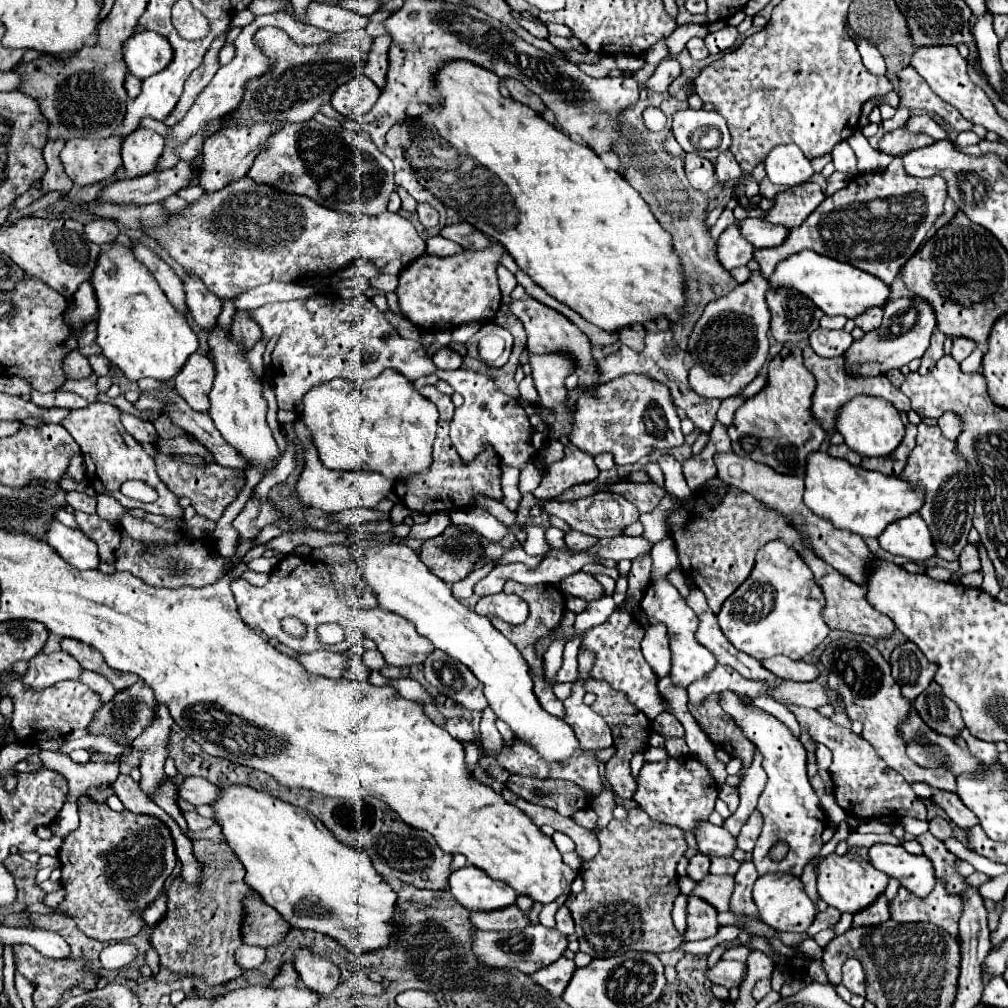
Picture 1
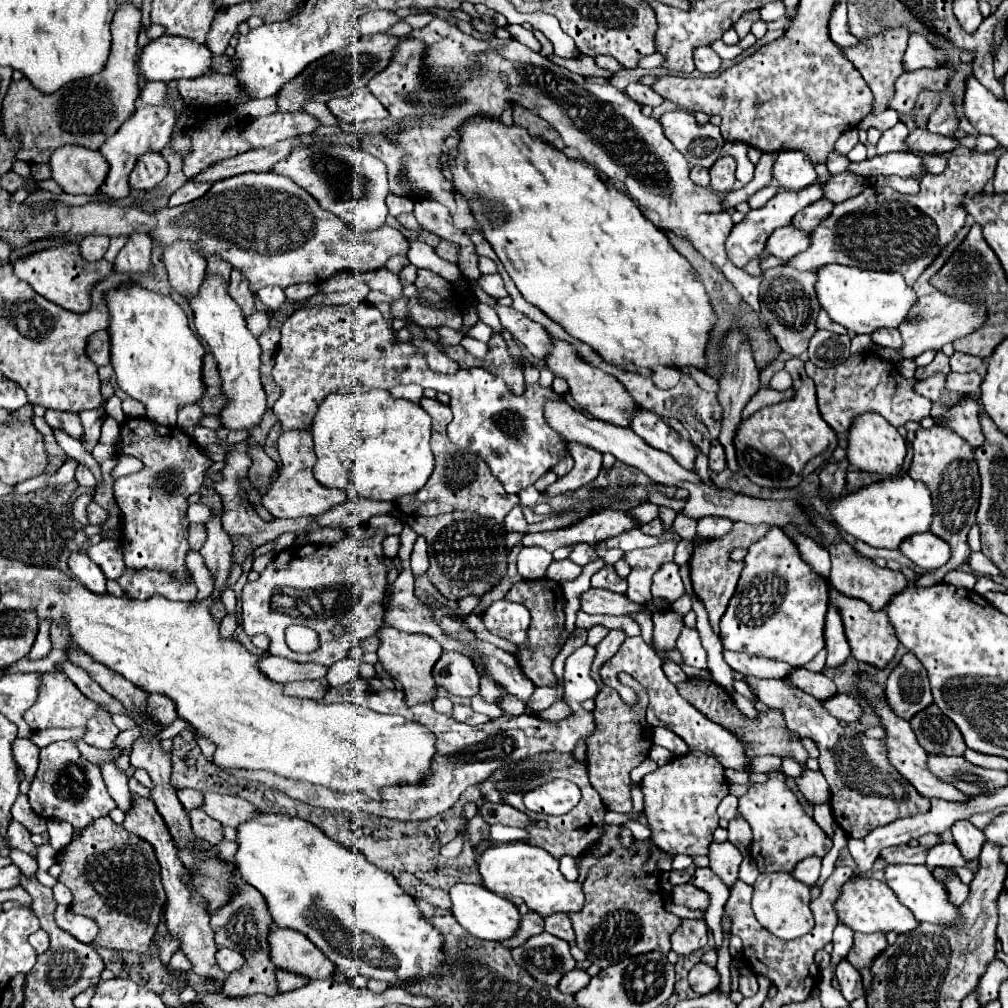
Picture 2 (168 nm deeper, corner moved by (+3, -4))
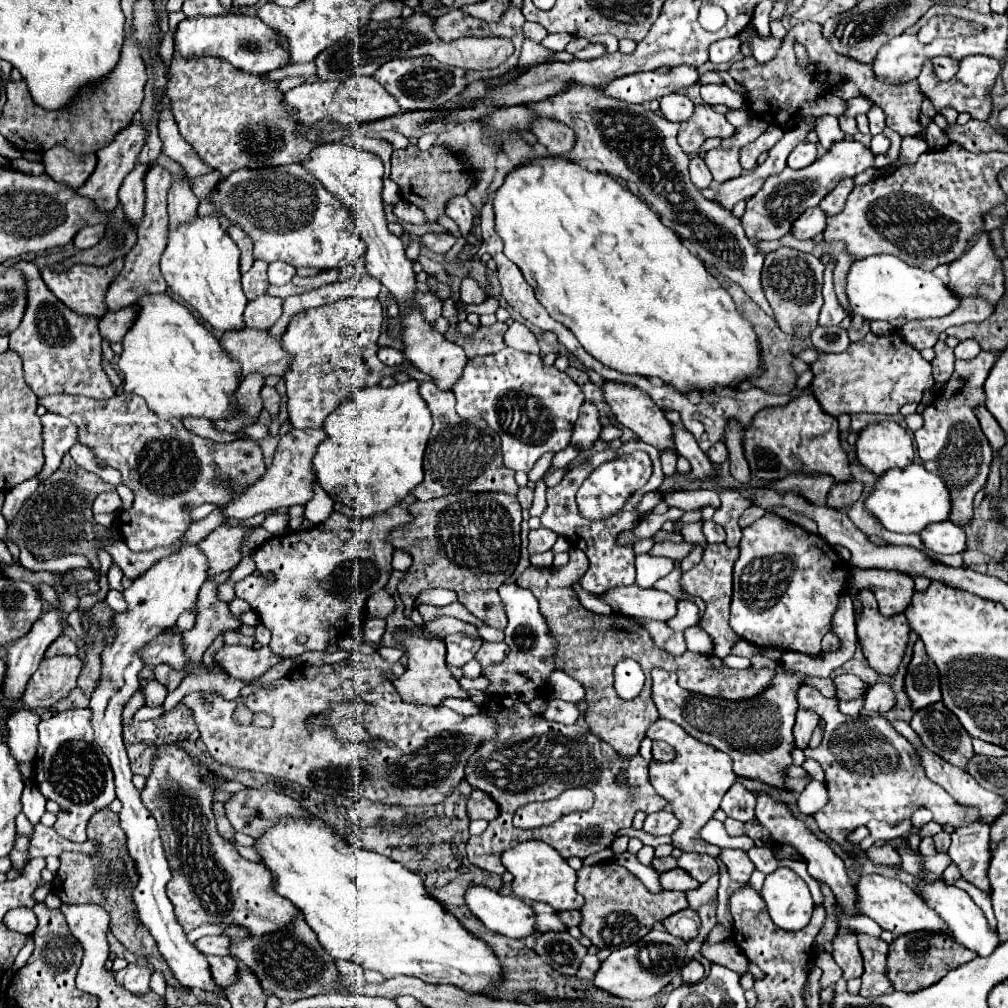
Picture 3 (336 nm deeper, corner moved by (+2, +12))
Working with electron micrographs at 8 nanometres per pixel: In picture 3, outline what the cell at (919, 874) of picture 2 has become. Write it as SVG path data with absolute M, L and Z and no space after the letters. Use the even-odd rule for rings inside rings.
M919 880L919 888L921 888L923 900L949 924L949 930L951 930L951 934L955 936L955 940L957 940L959 944L963 944L965 948L973 950L977 956L991 956L991 952L1003 942L1003 940L999 938L999 934L989 928L987 918L985 918L985 914L981 912L981 908L977 908L975 902L971 900L971 896L965 894L963 890L951 886L951 884L947 884L947 882L943 882L943 880L937 882L937 884L933 884L933 886L929 886L929 884L925 884L925 882Z

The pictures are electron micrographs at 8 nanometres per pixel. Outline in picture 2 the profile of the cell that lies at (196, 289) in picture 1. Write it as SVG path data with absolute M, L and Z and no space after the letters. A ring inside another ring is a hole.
M176 242L164 250L164 264L170 276L172 288L188 300L188 296L196 296L204 282L206 260L200 258L194 246Z

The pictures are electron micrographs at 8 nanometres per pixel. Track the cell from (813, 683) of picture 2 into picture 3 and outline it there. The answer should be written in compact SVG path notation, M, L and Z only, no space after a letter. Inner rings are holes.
M841 674L835 678L835 686L837 686L837 698L839 700L853 700L853 698L863 698L867 684L863 680L859 680L853 674Z

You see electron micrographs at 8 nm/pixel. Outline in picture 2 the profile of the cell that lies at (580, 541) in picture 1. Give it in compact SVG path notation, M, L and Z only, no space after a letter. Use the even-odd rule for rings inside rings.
M632 528L632 530L626 530L618 536L612 536L608 540L604 540L602 544L594 544L594 548L602 546L602 548L620 548L620 550L634 550L634 548L646 548L646 546L654 546L658 542L664 542L664 540L680 540L676 533L666 532L660 537L646 536L640 528Z

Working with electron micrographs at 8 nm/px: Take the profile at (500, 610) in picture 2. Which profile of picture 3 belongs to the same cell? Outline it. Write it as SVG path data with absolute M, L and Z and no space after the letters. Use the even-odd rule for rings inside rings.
M505 582L499 588L499 596L503 600L503 606L509 618L509 624L505 628L505 642L511 650L503 662L483 668L481 676L489 680L489 686L483 690L483 694L487 698L515 696L521 702L531 702L533 698L547 692L547 680L551 672L557 670L555 666L557 642L551 638L551 630L539 612L539 602L533 596L533 592L529 592L527 588L521 588L515 582Z

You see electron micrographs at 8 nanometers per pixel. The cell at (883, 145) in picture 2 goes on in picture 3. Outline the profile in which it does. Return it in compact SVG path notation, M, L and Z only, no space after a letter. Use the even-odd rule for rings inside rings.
M884 134L874 136L870 143L870 149L874 155L886 153L891 146L890 140Z

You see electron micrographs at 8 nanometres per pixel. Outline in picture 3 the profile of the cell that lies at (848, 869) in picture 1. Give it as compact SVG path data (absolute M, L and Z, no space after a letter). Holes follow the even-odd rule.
M863 876L857 882L857 908L861 914L873 918L883 930L893 932L895 936L903 936L909 932L927 932L927 934L949 934L947 924L941 920L941 916L937 912L933 912L933 908L929 908L925 904L925 900L907 884L899 882L899 880L891 880L891 878L883 878L883 876Z

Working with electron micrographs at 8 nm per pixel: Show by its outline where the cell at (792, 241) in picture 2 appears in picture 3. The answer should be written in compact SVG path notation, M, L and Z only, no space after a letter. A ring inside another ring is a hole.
M809 208L797 218L797 224L793 224L791 232L801 240L815 238L825 230L825 220L827 214L821 208Z

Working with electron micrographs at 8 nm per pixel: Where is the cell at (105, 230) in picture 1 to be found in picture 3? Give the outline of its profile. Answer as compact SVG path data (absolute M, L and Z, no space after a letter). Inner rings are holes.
M103 224L85 226L85 228L81 228L81 230L75 234L75 238L73 238L73 244L75 244L75 248L79 248L79 250L93 248L93 246L95 246L95 244L101 240L103 232L105 232L105 226L103 226Z

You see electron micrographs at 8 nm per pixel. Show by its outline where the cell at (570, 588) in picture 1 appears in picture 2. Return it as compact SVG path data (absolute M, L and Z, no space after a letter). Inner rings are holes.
M590 588L584 594L580 594L580 608L586 614L626 616L630 612L638 612L642 606L630 602L624 594L616 594L616 592L600 590L600 588Z

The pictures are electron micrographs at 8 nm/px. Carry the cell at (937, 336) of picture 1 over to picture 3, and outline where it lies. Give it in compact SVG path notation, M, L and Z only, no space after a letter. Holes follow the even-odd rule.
M937 342L935 344L935 360L933 360L933 380L935 382L947 382L949 376L953 374L953 364L955 364L955 356L953 350L945 344L945 342Z

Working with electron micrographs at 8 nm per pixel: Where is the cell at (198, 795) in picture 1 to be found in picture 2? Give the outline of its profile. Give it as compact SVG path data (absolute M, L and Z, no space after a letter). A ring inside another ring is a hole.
M204 794L204 802L200 808L210 818L232 828L236 828L256 812L256 808L248 800L228 796L228 794Z

